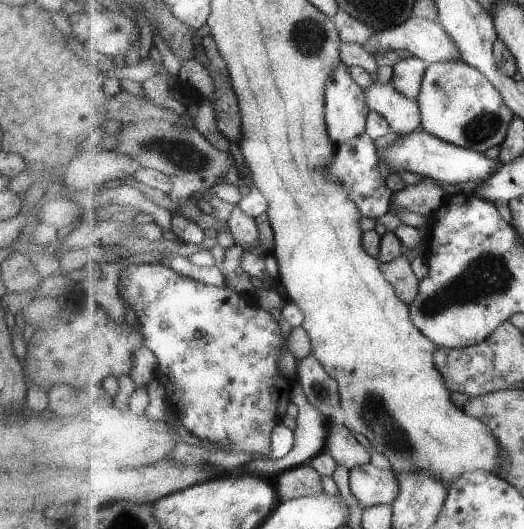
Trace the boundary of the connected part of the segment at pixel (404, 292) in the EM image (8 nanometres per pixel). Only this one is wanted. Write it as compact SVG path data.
M403 255L388 263L380 263L381 271L386 275L386 279L392 283L397 291L398 297L408 306L414 304L414 299L418 297L420 281L414 272L410 259Z

